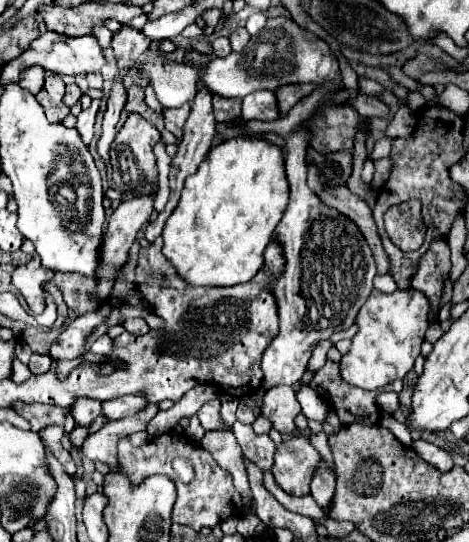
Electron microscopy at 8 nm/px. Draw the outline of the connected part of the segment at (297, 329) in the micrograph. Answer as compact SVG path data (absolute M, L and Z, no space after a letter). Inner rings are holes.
M296 130L288 136L286 148L286 178L290 186L290 202L278 230L274 230L272 242L282 246L282 256L286 260L284 272L270 286L278 298L278 336L270 342L262 356L262 388L272 388L276 384L292 386L300 382L312 350L318 342L328 340L334 332L344 330L354 324L358 310L374 290L372 280L376 276L376 262L372 250L364 240L362 232L350 218L330 210L306 184L306 150L308 132ZM310 308L318 308L320 320L314 322Z

